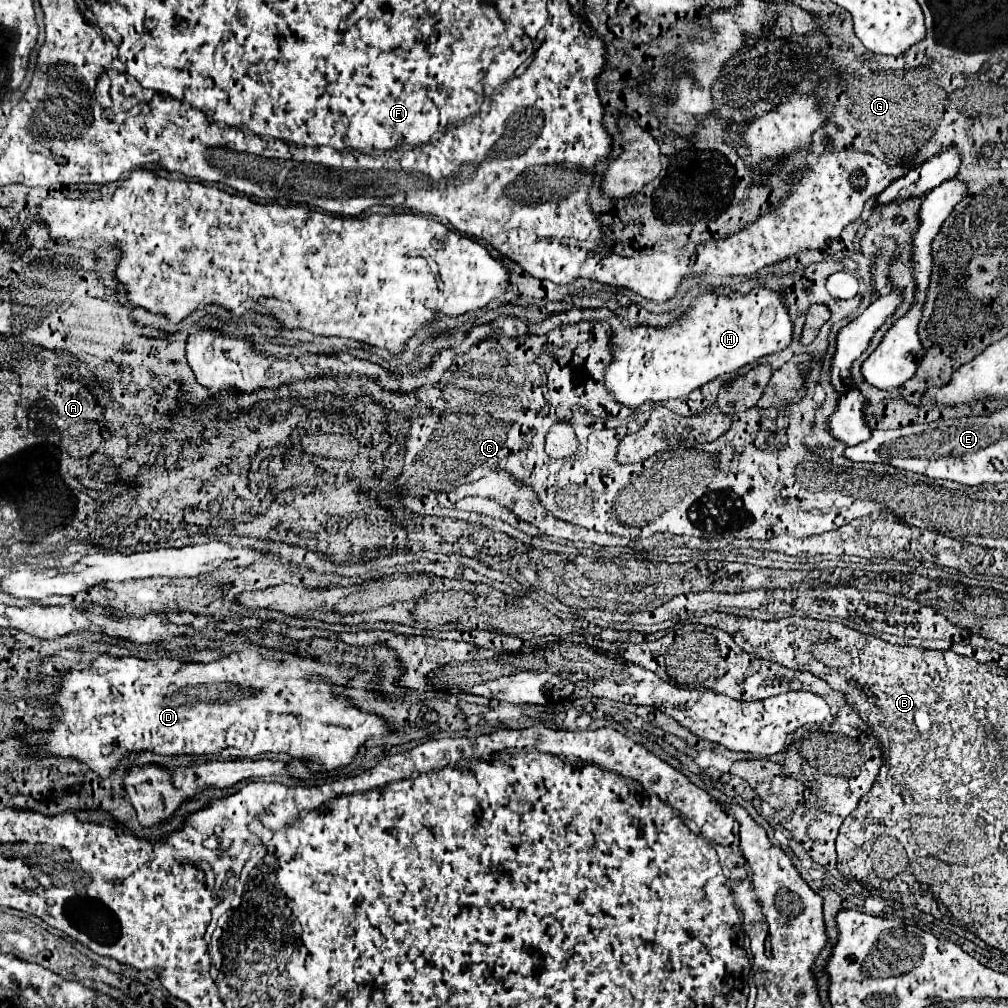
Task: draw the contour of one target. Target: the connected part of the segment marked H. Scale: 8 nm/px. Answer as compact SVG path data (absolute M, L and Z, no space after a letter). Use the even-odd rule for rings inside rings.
M755 286L747 294L731 292L717 294L705 292L691 300L683 314L669 328L637 328L629 336L613 336L613 346L619 348L615 360L611 362L605 384L613 398L625 406L641 406L647 402L661 402L671 398L687 396L689 392L717 380L723 374L731 374L747 364L759 362L761 358L785 350L793 342L793 322L785 304L785 290L773 290L767 286Z

